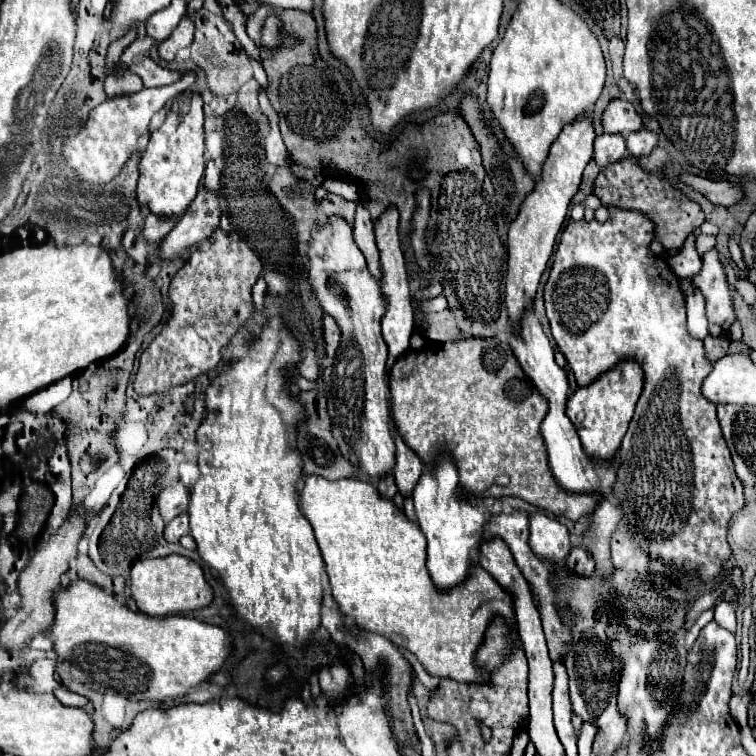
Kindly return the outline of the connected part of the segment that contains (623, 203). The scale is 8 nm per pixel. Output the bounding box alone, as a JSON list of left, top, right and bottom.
[593,154,705,250]

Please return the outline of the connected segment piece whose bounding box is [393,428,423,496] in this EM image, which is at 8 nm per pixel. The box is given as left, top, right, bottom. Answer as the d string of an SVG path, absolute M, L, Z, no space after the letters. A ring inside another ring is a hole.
M393 428L393 440L395 440L395 482L397 482L397 488L401 490L403 496L411 496L421 472L423 472L423 464L419 460L419 456L409 448L405 446L403 438L395 432Z

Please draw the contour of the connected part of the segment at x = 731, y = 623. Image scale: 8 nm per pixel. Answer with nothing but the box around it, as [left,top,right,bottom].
[714,601,737,633]

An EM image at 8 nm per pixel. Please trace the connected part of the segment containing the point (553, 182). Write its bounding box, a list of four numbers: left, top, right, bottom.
[507,114,595,322]

